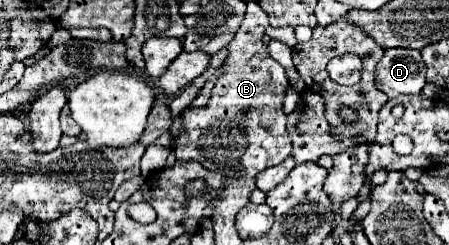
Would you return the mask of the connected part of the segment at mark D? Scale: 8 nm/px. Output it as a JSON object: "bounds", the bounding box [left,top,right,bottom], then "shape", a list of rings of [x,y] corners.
{"bounds":[375,49,426,99],"shape":[[[387,49],[375,71],[375,85],[389,99],[411,93],[419,95],[425,87],[426,66],[415,49]]]}

